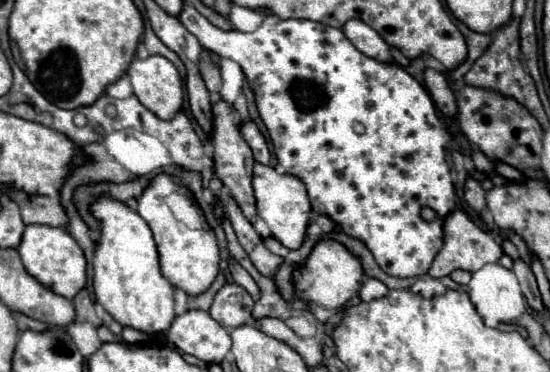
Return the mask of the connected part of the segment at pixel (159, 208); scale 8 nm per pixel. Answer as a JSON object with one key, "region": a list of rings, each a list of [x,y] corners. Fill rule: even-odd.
{"region":[[[160,173],[156,175],[144,189],[144,193],[138,199],[138,213],[140,217],[150,225],[154,233],[154,241],[158,245],[160,253],[160,265],[164,277],[176,287],[186,291],[188,295],[200,295],[204,293],[212,281],[218,275],[218,261],[220,261],[220,251],[218,251],[218,241],[214,231],[208,229],[188,229],[182,221],[178,221],[170,207],[166,205],[164,197],[172,189],[172,175]]]}

